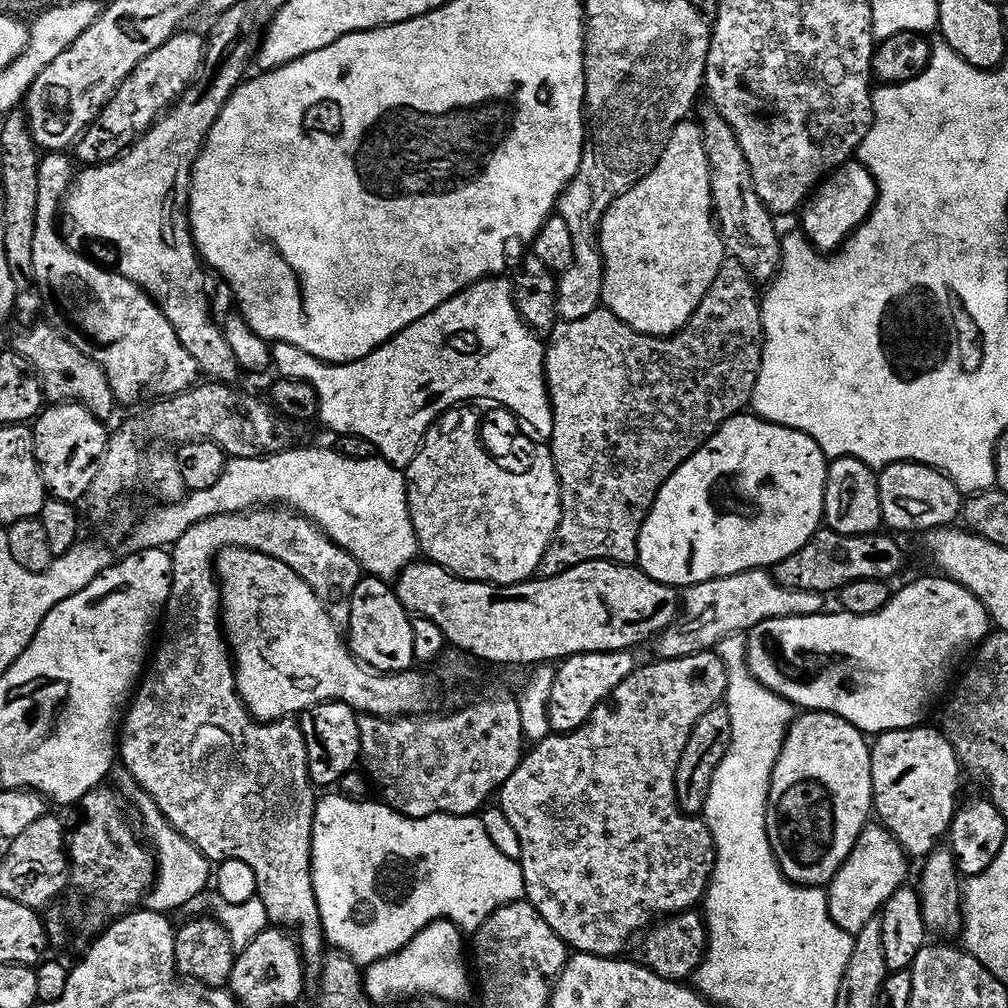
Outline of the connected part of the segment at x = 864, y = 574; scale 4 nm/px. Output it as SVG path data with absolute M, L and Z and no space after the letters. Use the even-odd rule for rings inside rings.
M821 527L812 537L808 539L790 558L782 558L774 569L776 581L784 588L802 590L803 592L818 592L821 594L839 593L850 582L859 580L887 580L891 581L904 568L904 552L896 540L891 540L885 534L873 534L870 536L847 536L838 534L833 528Z

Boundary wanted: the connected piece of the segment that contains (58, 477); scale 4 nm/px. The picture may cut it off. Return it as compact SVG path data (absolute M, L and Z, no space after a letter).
M52 404L36 417L36 461L47 495L51 499L79 505L80 499L91 493L92 483L98 474L98 465L104 456L110 435L109 429L104 427L105 421L99 420L80 404Z

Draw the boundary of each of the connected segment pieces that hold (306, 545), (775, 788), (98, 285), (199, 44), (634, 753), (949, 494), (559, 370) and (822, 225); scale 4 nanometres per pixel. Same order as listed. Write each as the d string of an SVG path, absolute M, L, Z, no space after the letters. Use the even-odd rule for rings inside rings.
M261 506L247 512L227 512L224 516L212 516L209 520L200 520L196 524L189 524L186 534L178 538L178 542L171 549L172 558L172 589L168 604L164 608L162 617L162 631L158 636L158 643L150 656L150 663L131 697L126 708L126 715L122 720L122 727L118 732L118 756L128 767L128 772L152 795L152 804L162 810L162 814L169 822L197 848L209 862L221 860L237 860L246 862L250 870L254 870L256 879L257 897L266 906L266 914L273 925L287 930L294 937L299 950L300 959L304 961L304 974L309 981L319 981L324 969L324 957L326 955L326 941L324 939L324 923L318 910L318 898L314 894L314 882L312 881L312 831L314 830L314 814L316 813L317 789L314 787L308 769L306 758L306 738L302 734L299 723L295 719L273 720L261 722L249 714L248 708L241 701L239 692L236 691L236 670L230 645L225 637L222 627L222 589L217 581L214 565L216 554L222 548L250 548L254 552L264 552L268 556L274 556L286 563L298 573L301 578L307 580L310 587L317 590L328 588L326 595L326 607L332 619L337 625L347 626L350 622L350 602L354 602L354 590L362 579L362 569L358 561L346 550L342 550L330 537L308 517L293 512L283 506Z
M805 711L803 714L797 715L793 719L791 728L788 730L788 737L784 740L782 754L774 766L772 785L770 786L770 794L768 795L768 837L770 838L770 846L776 855L776 861L780 864L780 869L784 871L786 879L791 880L793 884L801 886L827 886L831 884L832 879L838 874L838 870L846 862L850 850L854 850L854 842L858 842L862 830L868 827L873 812L872 749L869 741L866 739L865 733L859 732L850 722L846 722L840 716L835 716L829 712Z
M64 154L45 155L38 170L40 205L34 230L34 266L30 269L30 276L39 295L43 315L47 323L59 330L71 344L78 346L78 350L82 350L90 358L94 358L94 362L104 367L112 392L121 405L134 403L143 392L156 396L152 398L177 396L197 383L201 370L194 358L190 358L182 342L178 342L178 334L174 326L170 326L166 314L162 314L158 305L125 276L115 271L107 272L106 269L91 264L86 257L71 252L67 242L60 237L60 232L56 229L56 207L60 204L60 195L64 191L67 193L74 184L72 164L66 157Z
M188 31L177 32L158 50L154 50L154 54L144 58L117 90L114 99L104 105L104 111L78 144L85 165L108 164L123 156L136 143L138 134L149 132L153 124L196 82L204 67L206 40L203 35L195 36Z
M709 650L707 652L699 652L693 656L683 656L677 660L661 660L657 659L656 664L648 664L637 667L617 689L612 691L611 696L604 703L597 706L592 717L584 727L572 732L568 735L549 735L547 740L541 740L535 745L536 748L527 753L524 759L520 761L520 765L514 770L514 774L510 774L510 778L505 782L503 788L498 793L498 806L506 814L506 818L510 818L510 826L514 826L515 832L518 834L518 842L522 842L522 854L520 855L520 869L524 871L524 894L527 903L533 904L538 910L538 914L547 922L554 930L554 934L558 934L564 939L564 943L569 949L575 950L577 953L585 952L591 956L606 956L616 958L621 955L620 952L628 944L628 939L635 934L636 931L647 929L649 925L657 919L658 914L679 914L695 909L697 905L704 899L704 895L708 893L708 883L712 880L714 874L714 866L716 865L716 847L714 846L714 838L710 834L707 824L701 822L697 817L686 816L680 811L678 806L678 798L676 797L676 775L678 774L678 762L682 762L682 750L686 750L686 742L692 733L692 727L698 722L698 718L702 718L702 714L706 714L706 710L710 710L716 704L721 703L728 694L728 675L726 674L726 666L722 662L719 651Z
M889 464L878 476L884 524L900 532L927 534L955 525L962 516L962 493L950 477L925 464Z
M728 262L728 263L725 263L725 265L724 265L724 267L723 267L723 268L721 268L721 269L720 269L720 273L719 273L719 274L718 274L718 278L714 278L714 282L713 282L713 283L712 283L712 285L711 285L711 286L710 286L710 290L706 290L706 298L702 298L702 302L701 302L701 303L700 303L700 305L699 305L699 306L698 306L698 310L697 310L697 311L696 311L696 312L695 312L695 313L694 313L694 314L693 314L693 315L692 315L692 317L691 317L691 318L690 318L690 322L689 322L689 323L688 323L688 325L687 325L687 326L686 326L686 327L684 327L684 329L683 329L683 330L681 330L681 332L675 332L675 334L674 334L674 335L672 335L672 336L647 336L647 335L646 335L646 334L642 334L642 333L641 333L641 332L639 332L639 331L638 331L638 330L634 330L634 329L633 329L633 328L631 328L631 327L630 327L630 326L626 326L626 322L622 322L622 321L621 321L621 320L619 320L619 318L617 318L617 316L615 316L615 314L614 314L614 313L613 313L613 312L610 312L610 311L608 311L608 309L607 309L607 308L605 308L605 307L603 307L603 306L601 306L601 307L599 307L599 308L597 308L597 309L596 309L596 311L595 311L595 312L591 312L591 313L590 313L590 314L586 314L586 318L578 318L578 319L577 319L577 320L564 320L564 321L563 321L563 322L560 322L560 323L557 323L557 325L556 325L556 328L555 328L555 330L554 330L554 331L553 331L553 332L551 332L551 333L550 333L550 340L553 340L553 344L552 344L552 345L551 345L551 344L550 344L550 343L549 343L549 344L548 344L548 345L547 345L547 348L546 348L546 351L545 351L545 354L544 354L544 377L546 377L546 378L547 378L547 379L548 379L548 397L549 397L549 398L550 398L550 399L552 399L552 413L553 413L553 414L554 414L554 430L553 430L553 431L552 431L552 438L551 438L551 441L550 441L550 445L551 445L551 447L552 447L552 461L553 461L553 462L555 462L555 464L556 464L556 473L557 473L557 474L558 474L558 478L559 478L559 479L560 479L560 497L561 497L561 498L562 498L562 518L561 518L561 520L560 520L560 525L559 525L559 526L558 526L558 530L557 530L557 531L556 531L556 537L554 537L554 539L552 539L552 541L551 541L551 542L550 542L550 546L549 546L549 547L548 547L548 549L547 549L547 550L546 550L546 554L545 554L545 555L544 555L544 557L543 557L543 558L542 558L542 562L541 562L541 563L540 563L540 571L539 571L539 573L538 573L538 576L539 576L539 579L542 579L542 580L545 580L545 579L546 579L546 578L554 578L554 577L555 577L555 576L557 576L557 575L558 575L558 574L562 574L562 573L563 573L563 572L565 572L565 571L566 571L566 570L570 570L570 569L571 569L571 568L573 568L573 567L574 567L574 566L578 566L578 565L579 565L579 564L581 564L581 563L582 563L582 562L594 562L594 561L595 561L595 560L611 560L611 561L612 561L612 563L614 563L614 564L626 564L626 565L629 565L629 566L632 566L632 565L635 565L635 564L636 564L636 563L637 563L637 561L639 561L639 558L640 558L640 531L641 531L641 530L642 530L642 526L643 526L643 525L644 525L644 523L645 523L645 522L646 522L646 518L647 518L647 517L648 517L648 512L649 512L649 510L650 510L650 509L651 509L651 508L652 508L652 503L653 503L653 502L655 502L655 500L656 500L656 496L657 496L657 494L659 494L659 492L660 492L660 487L661 487L661 486L662 486L662 485L663 485L663 484L664 484L664 483L666 483L666 482L667 482L667 481L668 481L668 480L669 480L669 479L670 479L670 477L672 477L672 476L673 476L673 475L674 475L674 474L675 474L675 472L676 472L676 471L678 471L678 469L680 469L680 468L681 468L681 467L682 467L682 466L683 466L683 465L684 465L684 463L685 463L685 462L687 462L687 461L688 461L688 459L690 459L690 457L691 457L691 456L693 456L693 455L694 455L694 453L696 453L696 451L697 451L697 450L699 450L699 448L703 448L703 447L704 447L704 443L705 443L705 442L707 442L707 440L708 440L708 439L710 439L710 438L711 438L711 436L712 436L712 435L713 435L713 434L714 434L714 433L716 433L716 432L717 432L717 431L718 431L718 430L719 430L719 428L720 428L720 427L721 427L721 426L722 426L722 425L724 425L724 423L725 423L725 422L726 422L726 421L728 421L728 419L729 419L729 418L731 418L731 416L734 416L734 415L737 415L737 414L740 414L740 413L743 413L743 412L744 412L744 411L745 411L745 409L747 409L747 408L748 408L748 407L749 407L749 405L751 405L751 402L752 402L752 395L753 395L753 394L754 394L754 386L755 386L755 385L756 385L756 379L757 379L757 378L758 378L758 374L759 374L759 373L760 373L760 354L761 354L761 351L762 351L762 349L763 349L763 347L764 347L764 317L763 317L763 315L762 315L762 304L761 304L761 301L760 301L760 300L759 300L759 299L758 299L758 294L757 294L757 298L756 298L756 288L755 288L755 287L756 287L756 288L757 288L757 285L756 285L756 284L755 284L755 283L753 283L753 281L752 281L752 280L751 280L751 279L749 279L749 277L748 277L748 276L747 276L747 275L746 275L746 273L745 273L745 271L744 271L744 269L743 269L743 268L741 268L741 267L740 267L740 265L739 265L739 264L737 264L737 263L735 263L735 262Z
M849 162L836 169L812 193L802 209L802 232L820 254L832 254L857 232L872 215L876 205L876 179L859 162Z

